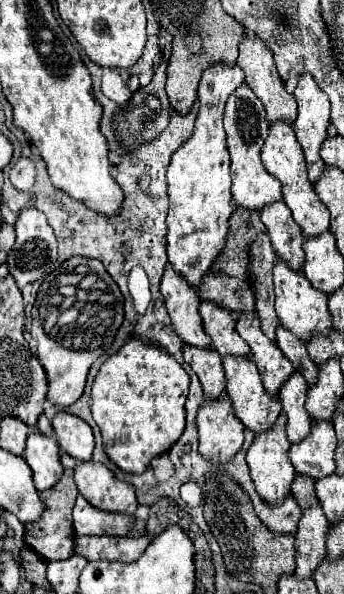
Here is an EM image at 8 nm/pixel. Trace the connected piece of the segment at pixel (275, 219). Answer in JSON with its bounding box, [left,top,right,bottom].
[261,200,305,270]

